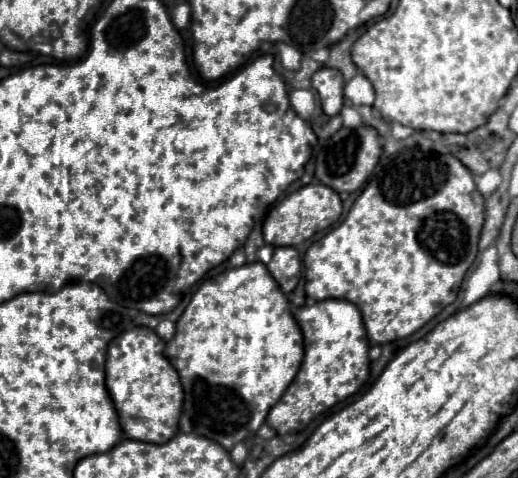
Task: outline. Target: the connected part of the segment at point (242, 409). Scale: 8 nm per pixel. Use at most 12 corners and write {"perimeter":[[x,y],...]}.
{"perimeter":[[256,261],[206,279],[164,355],[194,433],[256,435],[304,357]]}

